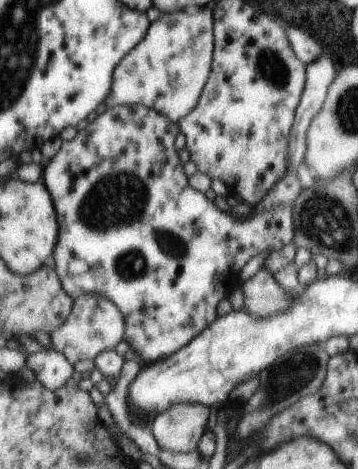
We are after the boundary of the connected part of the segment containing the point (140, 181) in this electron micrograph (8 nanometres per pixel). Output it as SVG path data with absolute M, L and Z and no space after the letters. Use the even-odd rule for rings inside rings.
M316 57L312 62L305 65L306 82L302 96L298 106L295 110L295 119L290 131L289 136L289 168L285 173L285 176L277 182L275 187L263 198L263 201L253 207L254 214L246 219L235 218L228 213L224 213L220 208L216 208L212 202L208 202L208 198L204 196L202 191L195 189L194 186L188 184L188 178L184 176L184 168L182 168L182 162L178 158L178 152L174 148L174 142L176 142L176 136L178 136L178 126L172 124L172 120L166 118L166 115L159 113L157 110L151 109L147 106L118 106L118 110L110 108L106 110L106 114L100 114L94 122L90 122L84 130L78 132L78 136L70 141L63 141L58 153L50 160L46 165L42 165L42 177L41 180L45 183L45 187L50 193L54 208L56 211L57 223L59 226L58 240L53 250L53 256L51 263L57 270L60 276L62 286L65 290L75 299L81 297L83 294L97 294L107 299L110 299L120 309L121 313L125 317L125 336L122 341L126 342L131 350L139 356L142 360L142 365L155 363L162 359L172 357L173 354L178 353L184 349L194 337L200 335L202 331L208 325L212 325L217 320L216 308L218 308L218 302L226 297L229 285L236 283L236 277L240 274L242 267L256 254L268 250L274 252L281 250L288 243L293 242L295 235L295 228L293 223L293 204L295 198L298 198L302 186L297 177L296 169L305 160L305 152L307 149L306 137L307 132L312 122L312 119L320 112L322 105L324 104L328 87L332 84L334 77L337 75L337 70L332 66L330 58ZM134 138L154 138L154 144L148 146L150 152L148 154L142 154L140 146L136 144Z

